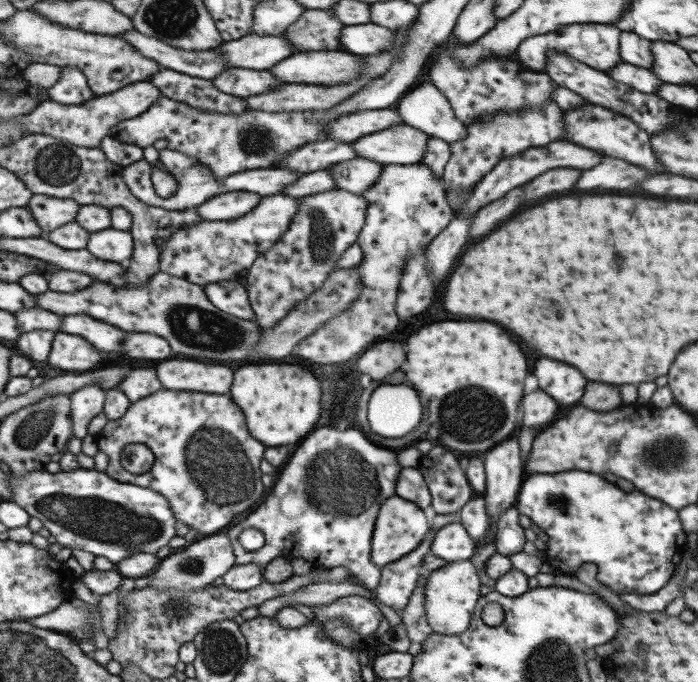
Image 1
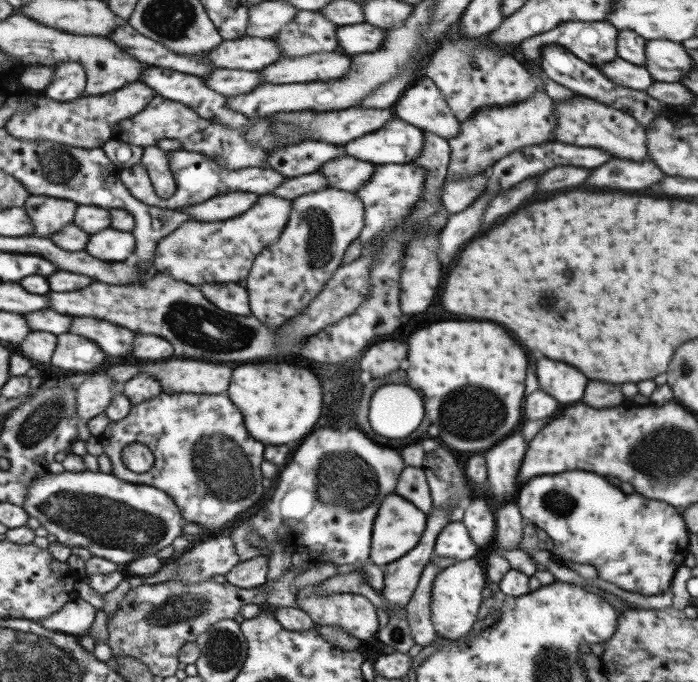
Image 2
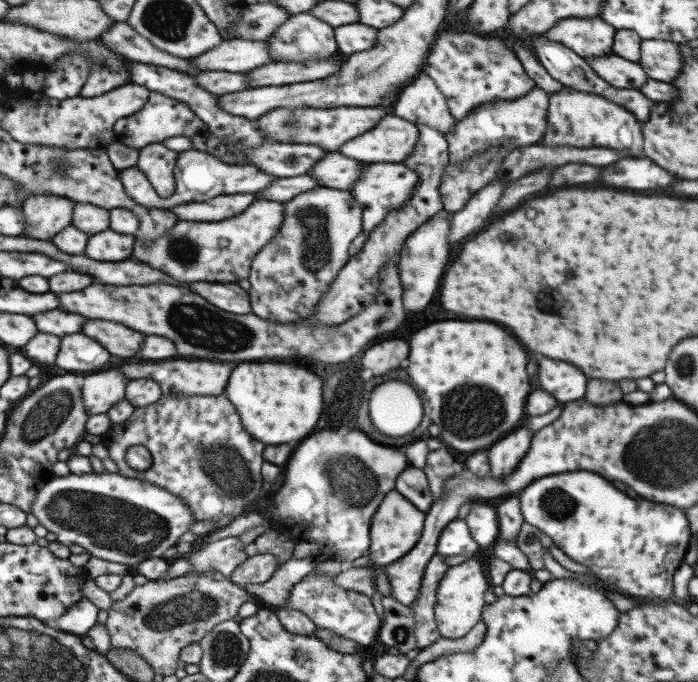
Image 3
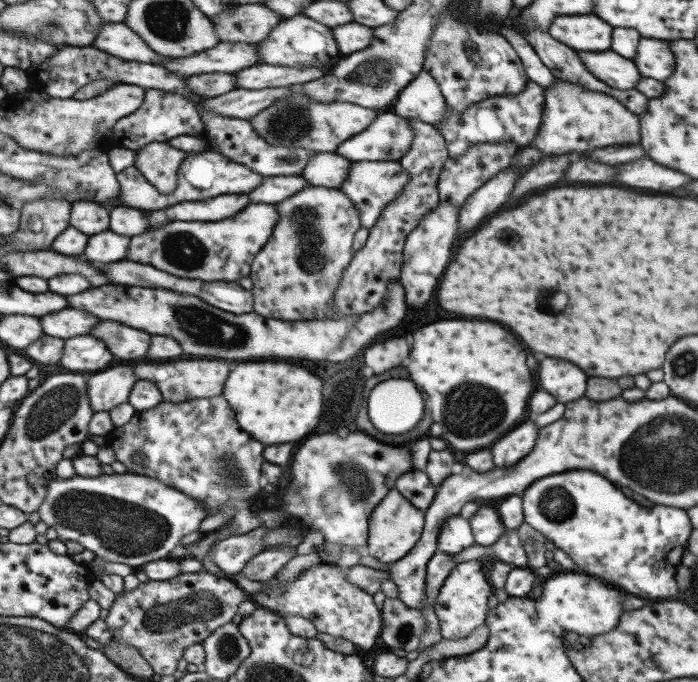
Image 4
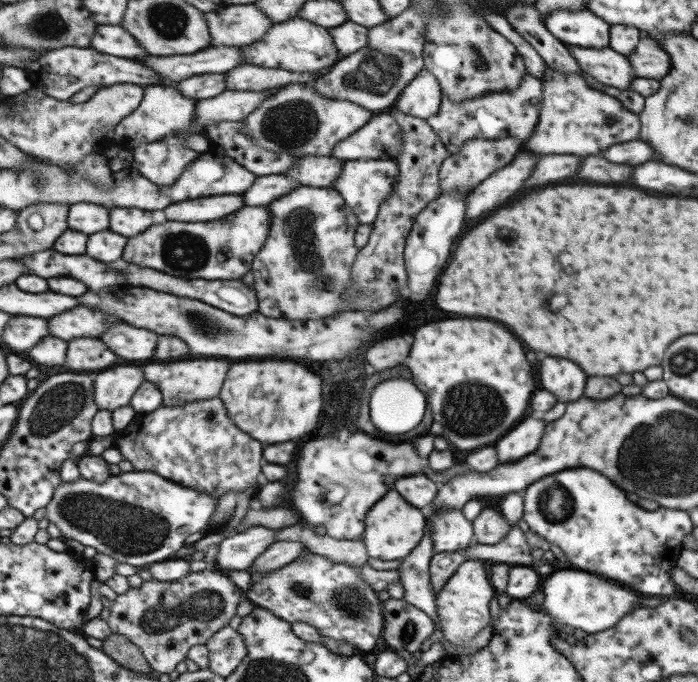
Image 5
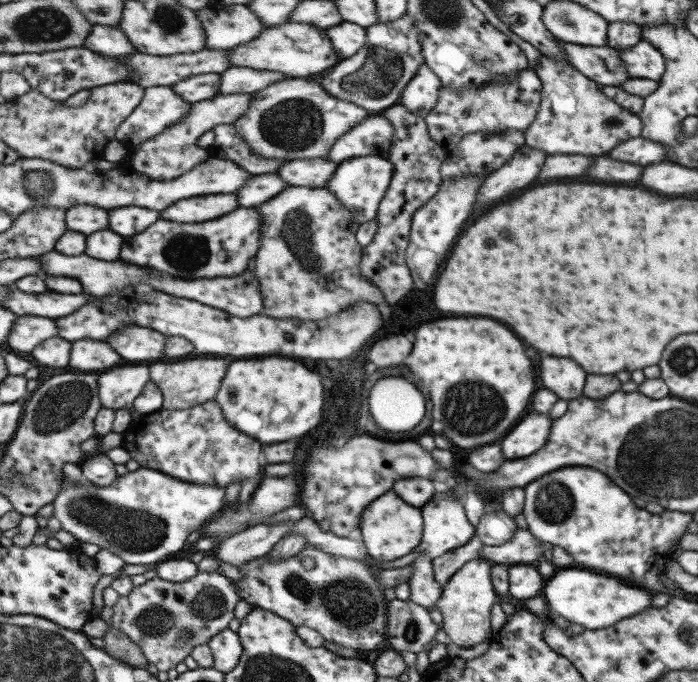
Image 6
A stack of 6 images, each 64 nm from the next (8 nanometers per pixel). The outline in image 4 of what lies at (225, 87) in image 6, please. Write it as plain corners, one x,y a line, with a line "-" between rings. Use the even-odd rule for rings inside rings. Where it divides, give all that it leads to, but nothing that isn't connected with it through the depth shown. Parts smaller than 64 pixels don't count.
265,65
249,66
239,70
235,76
237,88
259,90
259,88
279,88
291,84
303,84
323,76
323,66
308,66
305,70
293,70
290,66

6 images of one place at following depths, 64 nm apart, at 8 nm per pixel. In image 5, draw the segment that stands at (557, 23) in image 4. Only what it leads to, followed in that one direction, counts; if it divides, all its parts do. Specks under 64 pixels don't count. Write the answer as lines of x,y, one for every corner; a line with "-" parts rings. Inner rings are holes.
553,9
543,18
543,24
557,40
565,44
581,48
607,47
607,28
610,25
589,10

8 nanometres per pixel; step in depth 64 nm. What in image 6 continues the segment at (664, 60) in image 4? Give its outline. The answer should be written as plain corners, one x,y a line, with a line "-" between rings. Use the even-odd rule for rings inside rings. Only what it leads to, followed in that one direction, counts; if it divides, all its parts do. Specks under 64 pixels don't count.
637,42
629,50
621,50
621,60
629,78
659,80
663,68
663,56
647,42

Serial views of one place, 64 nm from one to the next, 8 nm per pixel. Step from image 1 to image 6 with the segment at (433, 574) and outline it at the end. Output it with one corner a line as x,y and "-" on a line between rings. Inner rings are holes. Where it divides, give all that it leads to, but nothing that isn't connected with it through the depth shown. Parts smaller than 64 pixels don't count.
478,557
466,562
447,579
437,599
436,608
441,618
440,628
443,628
450,642
461,648
479,644
490,631
489,615
496,595
490,577
492,564
487,559

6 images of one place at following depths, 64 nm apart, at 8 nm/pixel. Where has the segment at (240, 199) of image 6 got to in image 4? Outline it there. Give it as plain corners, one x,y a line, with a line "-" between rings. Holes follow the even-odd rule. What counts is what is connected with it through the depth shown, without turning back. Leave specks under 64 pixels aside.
269,176
269,178
263,178
263,186
253,188
249,192
249,202
275,204
299,192
301,188
305,188
305,182
299,176
275,176
275,178

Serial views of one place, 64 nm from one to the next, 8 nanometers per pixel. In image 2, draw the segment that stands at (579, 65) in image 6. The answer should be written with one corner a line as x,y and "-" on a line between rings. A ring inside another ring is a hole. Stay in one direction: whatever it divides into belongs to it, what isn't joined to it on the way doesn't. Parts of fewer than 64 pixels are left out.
615,58
613,62
601,64
598,69
613,84
639,91
645,90
653,82
643,66
633,66
621,58

